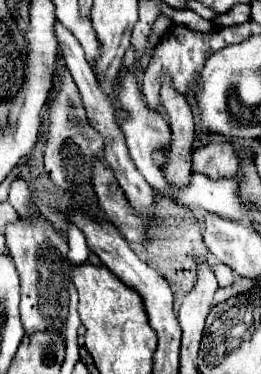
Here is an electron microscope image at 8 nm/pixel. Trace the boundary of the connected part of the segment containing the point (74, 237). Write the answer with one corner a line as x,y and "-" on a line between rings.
69,223
69,231
67,231
67,243
69,243
69,261
71,263
85,263
87,261
87,255
89,255
89,247
87,247
87,243
85,243
85,237
81,235
81,231
73,225
73,223

